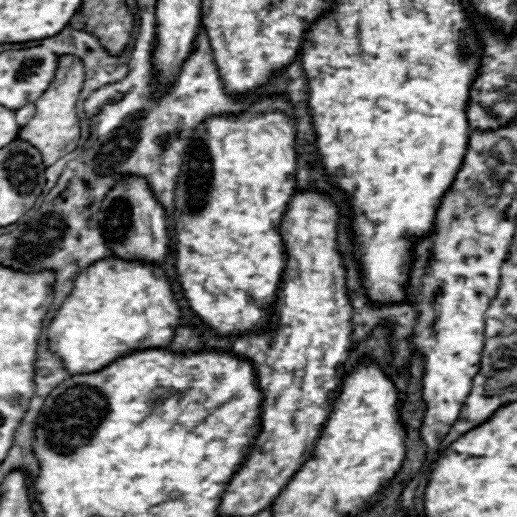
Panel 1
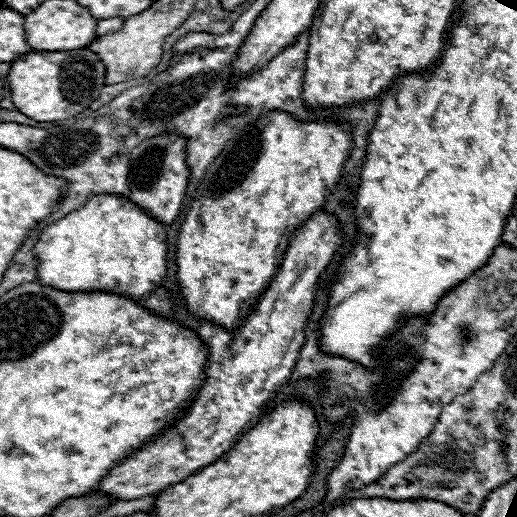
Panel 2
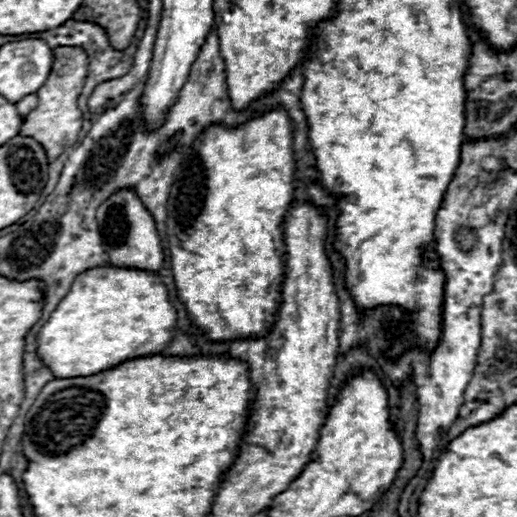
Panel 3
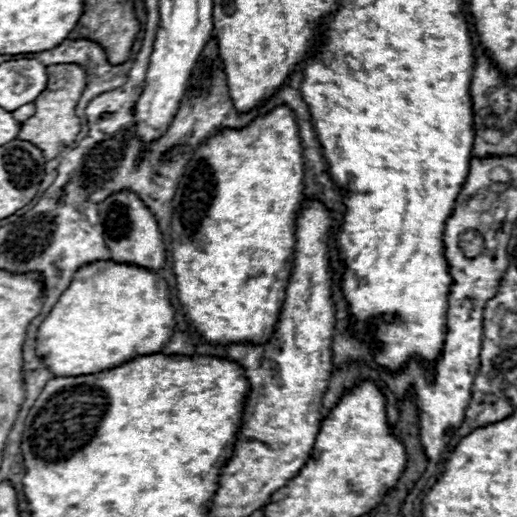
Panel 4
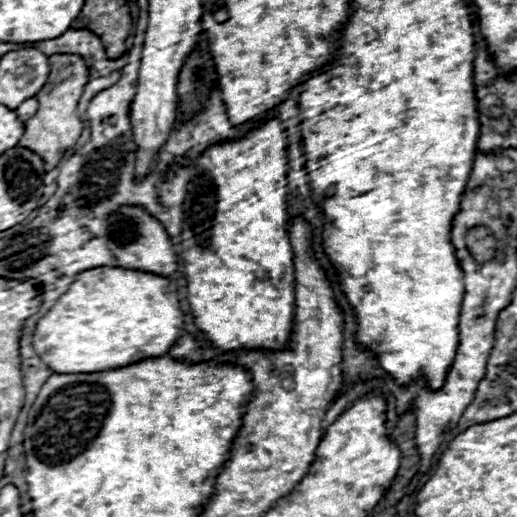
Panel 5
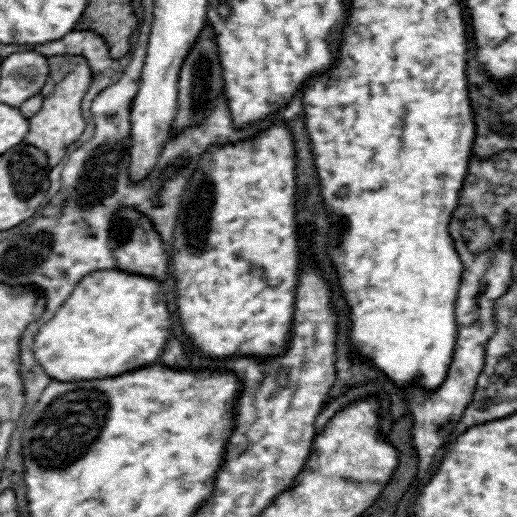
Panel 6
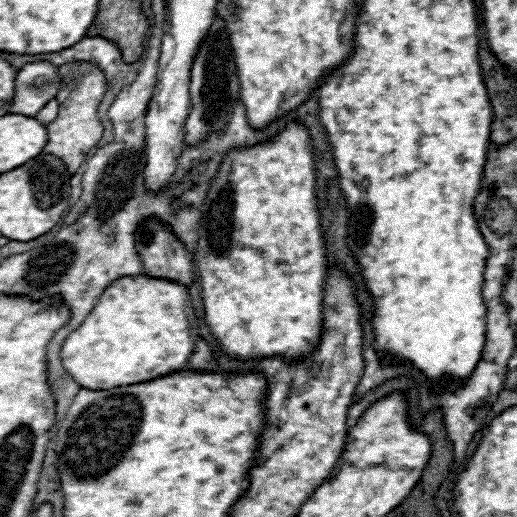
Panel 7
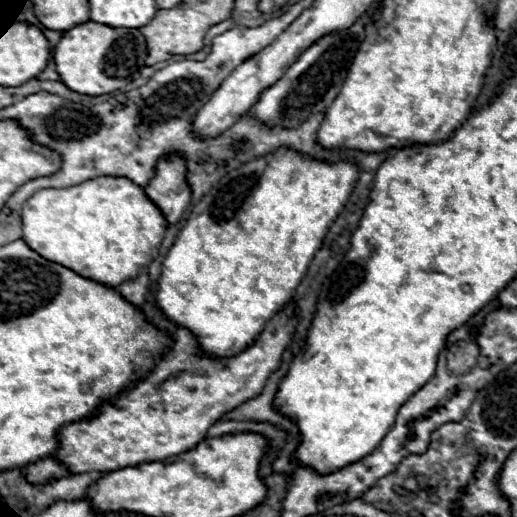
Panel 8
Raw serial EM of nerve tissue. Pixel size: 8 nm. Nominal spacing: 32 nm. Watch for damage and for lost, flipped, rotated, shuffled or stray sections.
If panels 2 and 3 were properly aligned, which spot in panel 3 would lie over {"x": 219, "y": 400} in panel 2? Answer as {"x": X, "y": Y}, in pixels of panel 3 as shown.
{"x": 282, "y": 402}

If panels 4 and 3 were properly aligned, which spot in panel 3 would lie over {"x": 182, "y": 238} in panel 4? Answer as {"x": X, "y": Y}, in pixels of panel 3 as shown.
{"x": 178, "y": 242}

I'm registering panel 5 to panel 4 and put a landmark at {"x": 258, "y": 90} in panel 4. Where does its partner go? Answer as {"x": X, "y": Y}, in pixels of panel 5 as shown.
{"x": 253, "y": 98}

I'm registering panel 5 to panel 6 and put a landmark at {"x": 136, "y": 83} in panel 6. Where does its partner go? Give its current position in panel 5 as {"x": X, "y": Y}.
{"x": 133, "y": 85}

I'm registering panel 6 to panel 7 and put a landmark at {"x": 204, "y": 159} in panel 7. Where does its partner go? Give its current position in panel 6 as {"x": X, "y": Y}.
{"x": 185, "y": 159}

